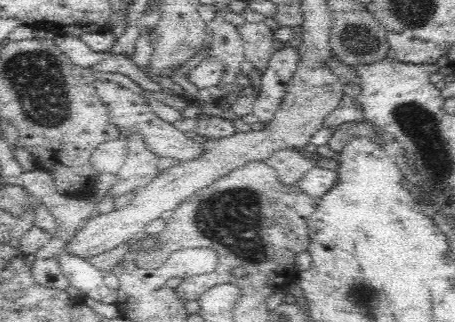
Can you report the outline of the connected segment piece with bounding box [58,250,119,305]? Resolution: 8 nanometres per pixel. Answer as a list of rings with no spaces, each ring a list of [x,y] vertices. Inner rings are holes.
[[[66,250],[58,255],[58,260],[60,261],[64,274],[66,274],[67,279],[69,280],[69,286],[78,288],[82,294],[86,295],[86,298],[89,297],[96,302],[101,302],[105,305],[117,305],[119,300],[118,291],[110,289],[104,283],[105,275],[98,271],[89,260],[80,259],[74,255],[70,255]]]

